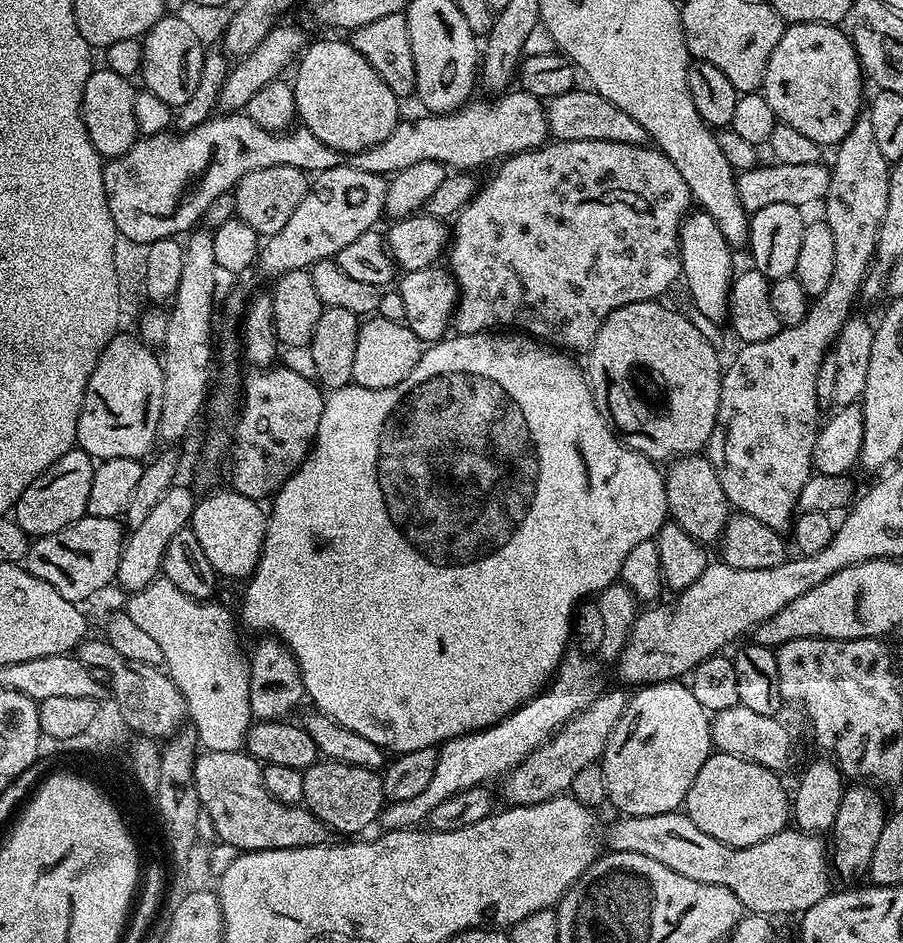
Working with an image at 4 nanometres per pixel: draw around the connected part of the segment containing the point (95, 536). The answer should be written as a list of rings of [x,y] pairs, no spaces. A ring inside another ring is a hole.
[[[85,515],[70,526],[54,534],[35,537],[29,543],[26,567],[34,578],[50,582],[62,598],[73,602],[85,602],[95,592],[100,592],[116,578],[116,567],[124,549],[126,528],[117,518],[98,518]]]

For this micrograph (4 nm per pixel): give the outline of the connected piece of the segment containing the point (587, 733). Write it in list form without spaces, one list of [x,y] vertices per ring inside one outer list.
[[[623,687],[605,691],[594,703],[577,716],[571,716],[541,748],[534,750],[517,768],[502,777],[504,796],[509,805],[537,804],[555,796],[563,796],[571,789],[576,775],[584,767],[603,757],[604,747],[628,705],[629,693]]]

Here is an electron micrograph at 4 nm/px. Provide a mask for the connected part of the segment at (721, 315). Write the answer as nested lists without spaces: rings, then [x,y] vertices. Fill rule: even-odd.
[[[689,211],[680,224],[680,270],[683,283],[688,283],[688,296],[696,307],[697,317],[705,316],[712,324],[724,324],[728,319],[728,295],[732,289],[733,249],[722,238],[718,222],[708,212]]]

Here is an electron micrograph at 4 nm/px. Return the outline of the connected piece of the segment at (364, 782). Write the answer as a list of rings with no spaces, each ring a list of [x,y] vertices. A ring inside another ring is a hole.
[[[324,758],[305,769],[303,774],[303,807],[315,814],[333,833],[360,832],[379,821],[380,810],[386,803],[379,771]]]

